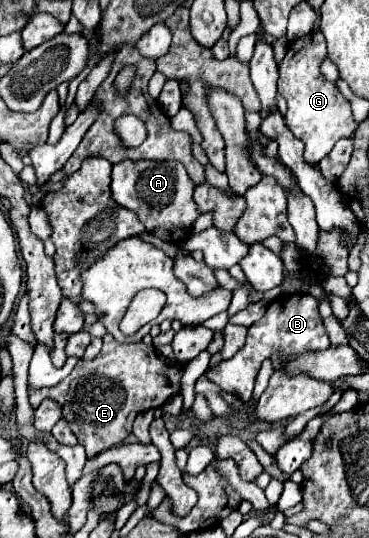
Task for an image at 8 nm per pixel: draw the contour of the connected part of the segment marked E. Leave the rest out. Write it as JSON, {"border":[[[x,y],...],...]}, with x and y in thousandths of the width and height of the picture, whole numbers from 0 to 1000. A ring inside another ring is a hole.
{"border":[[[295,621],[279,625],[279,647],[252,669],[214,669],[198,691],[171,703],[165,725],[160,714],[144,721],[79,721],[79,747],[89,758],[111,751],[117,740],[149,740],[160,747],[160,729],[176,732],[171,777],[187,784],[198,807],[214,814],[214,825],[230,833],[236,851],[257,851],[263,844],[328,825],[355,807],[355,788],[377,766],[398,766],[409,758],[436,758],[453,740],[491,725],[491,677],[442,677],[415,643],[388,636],[377,639],[322,639]],[[252,703],[290,703],[295,710],[241,710]]]}

